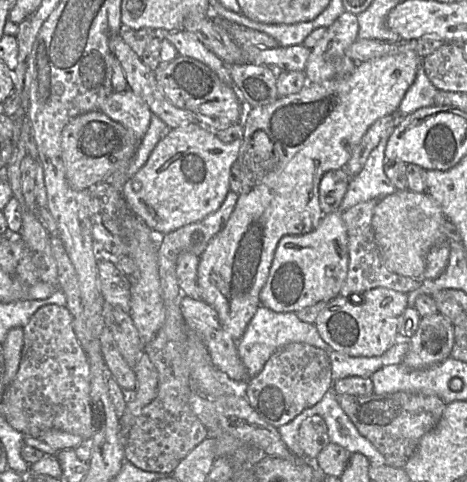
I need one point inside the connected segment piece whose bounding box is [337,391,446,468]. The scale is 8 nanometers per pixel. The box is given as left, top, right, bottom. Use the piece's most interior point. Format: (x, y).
(394, 423)

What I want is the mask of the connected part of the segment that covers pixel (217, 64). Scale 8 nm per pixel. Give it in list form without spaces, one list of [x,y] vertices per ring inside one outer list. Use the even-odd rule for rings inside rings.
[[[158,29],[155,31],[155,35],[161,40],[164,38],[171,42],[176,48],[178,55],[193,58],[208,66],[217,74],[225,85],[236,90],[228,70],[229,66],[227,66],[217,55],[208,50],[195,34],[185,30],[169,32]]]

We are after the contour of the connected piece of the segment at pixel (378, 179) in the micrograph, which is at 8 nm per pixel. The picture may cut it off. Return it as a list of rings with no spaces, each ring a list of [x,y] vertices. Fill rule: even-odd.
[[[388,137],[369,154],[360,172],[351,178],[342,200],[340,212],[346,211],[360,202],[380,200],[397,191],[384,172],[385,148]]]

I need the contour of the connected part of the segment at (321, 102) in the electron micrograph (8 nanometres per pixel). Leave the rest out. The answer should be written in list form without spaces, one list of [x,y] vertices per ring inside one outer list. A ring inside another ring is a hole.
[[[408,50],[364,61],[357,63],[354,71],[343,79],[308,82],[298,93],[278,98],[265,106],[247,108],[246,118],[240,123],[243,137],[237,158],[241,170],[241,191],[228,222],[200,256],[197,276],[202,300],[217,311],[223,329],[234,341],[241,339],[261,305],[260,292],[267,281],[280,239],[286,235],[306,234],[318,227],[324,217],[319,203],[321,178],[330,170],[345,167],[354,147],[378,119],[396,114],[422,60],[413,50]],[[256,131],[265,132],[273,144],[270,161],[254,159],[252,135]]]

